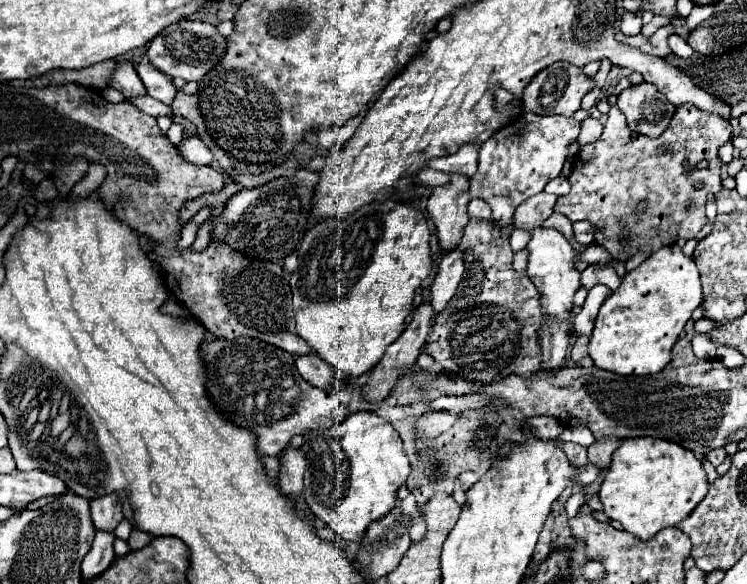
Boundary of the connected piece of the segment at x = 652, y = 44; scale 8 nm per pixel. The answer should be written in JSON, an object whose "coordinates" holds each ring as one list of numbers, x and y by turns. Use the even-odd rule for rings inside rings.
{"coordinates":[[615,26,615,38,619,42,635,47,646,54,659,56,659,58,667,58,672,52,667,44,667,38,675,31,673,26,663,26,659,28,651,38,647,38,642,34,637,36,625,36,619,27]]}

